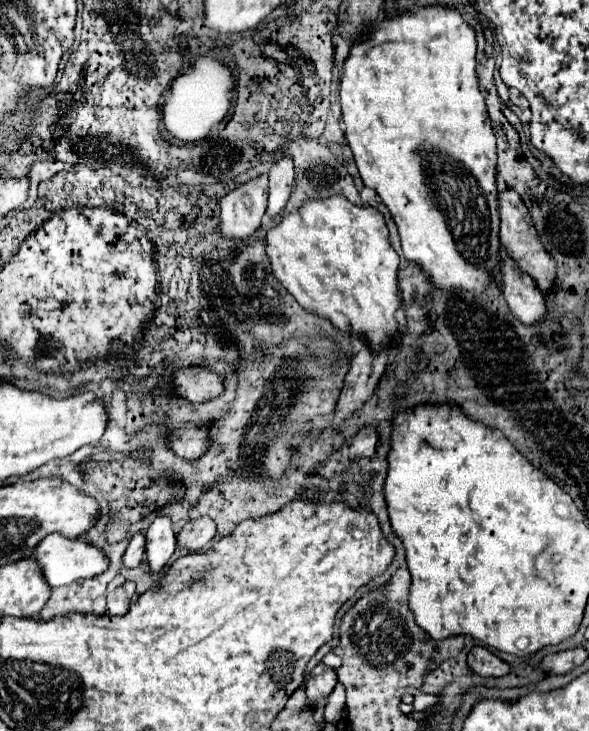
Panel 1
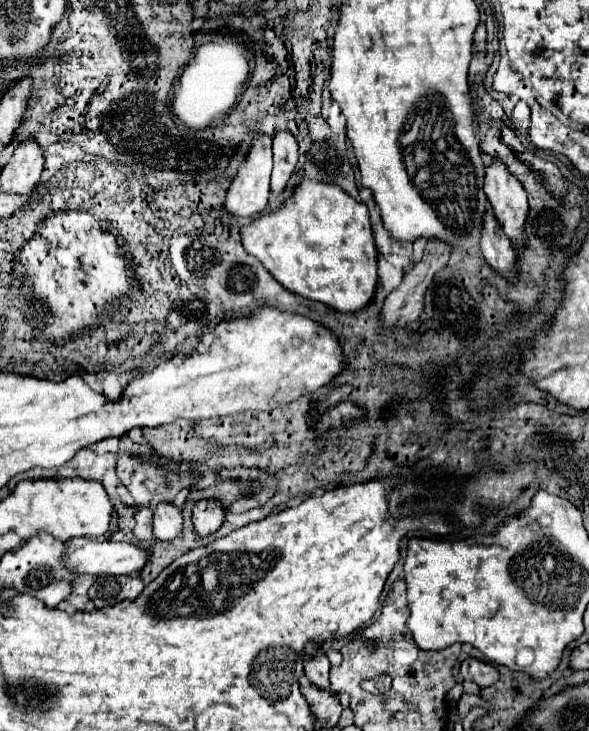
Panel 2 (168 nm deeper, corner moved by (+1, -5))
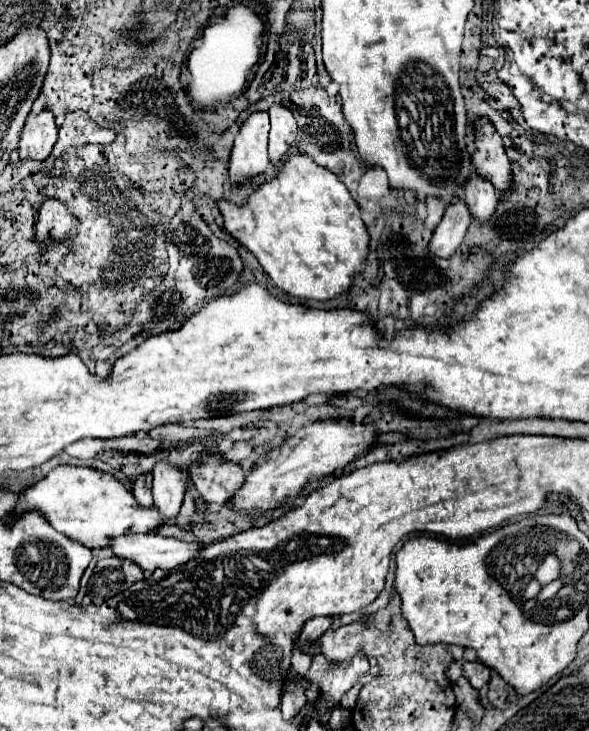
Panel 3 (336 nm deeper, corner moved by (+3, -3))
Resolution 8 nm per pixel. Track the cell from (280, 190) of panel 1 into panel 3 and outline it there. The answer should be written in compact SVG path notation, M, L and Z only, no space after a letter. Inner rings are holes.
M273 103L269 107L271 115L271 131L269 131L269 159L273 163L279 163L285 159L289 147L295 141L297 135L297 123L291 113L283 103Z

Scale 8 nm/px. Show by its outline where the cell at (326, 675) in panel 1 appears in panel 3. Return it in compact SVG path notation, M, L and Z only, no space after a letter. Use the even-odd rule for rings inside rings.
M313 617L313 619L309 619L309 623L305 623L305 627L301 629L301 635L299 635L301 647L315 643L331 625L333 625L333 617Z

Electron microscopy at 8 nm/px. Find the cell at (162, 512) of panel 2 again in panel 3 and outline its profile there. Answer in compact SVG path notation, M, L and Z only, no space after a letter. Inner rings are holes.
M159 461L153 467L153 499L161 515L169 519L179 515L185 487L185 477L179 467L167 461Z

